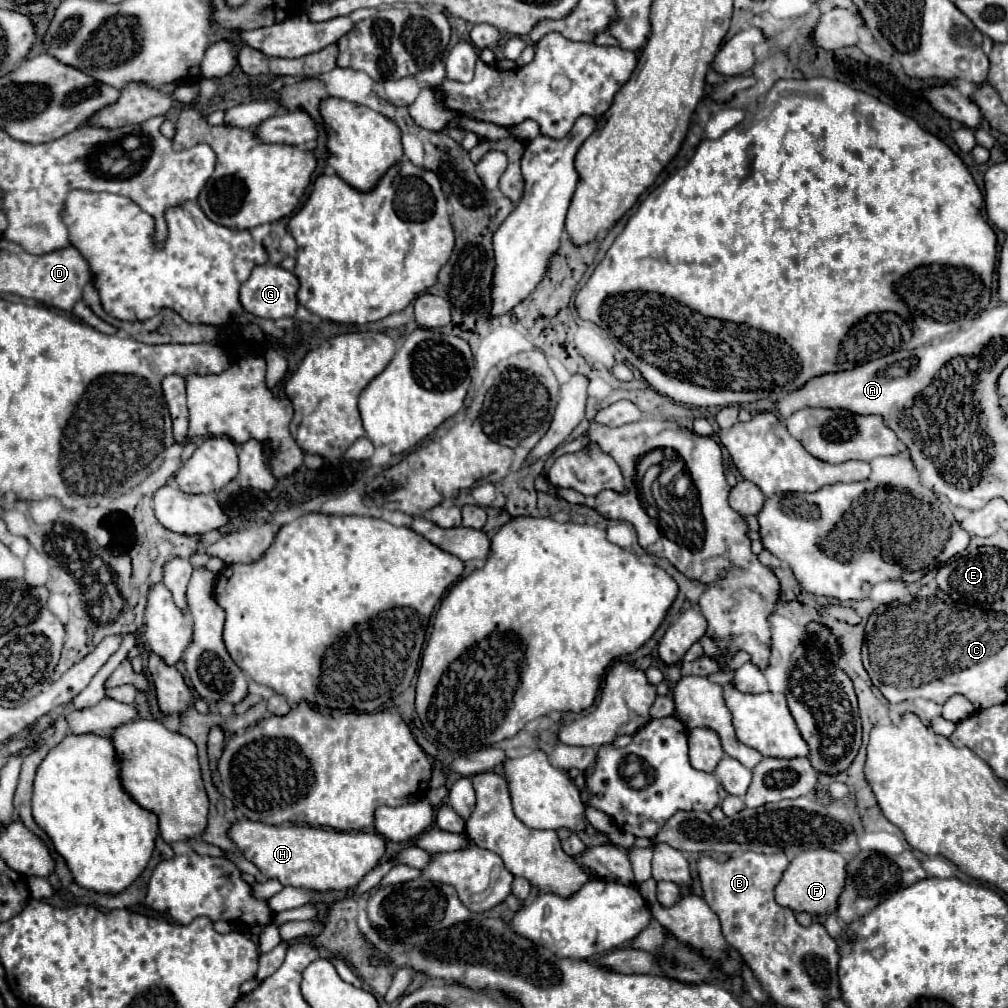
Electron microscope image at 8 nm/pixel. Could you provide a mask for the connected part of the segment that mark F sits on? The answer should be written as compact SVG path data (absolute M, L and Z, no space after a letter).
M804 851L790 861L790 867L784 871L780 883L776 885L776 903L792 909L794 913L810 913L810 915L828 915L834 913L840 905L840 893L846 883L846 865L848 859L838 855L836 851Z

